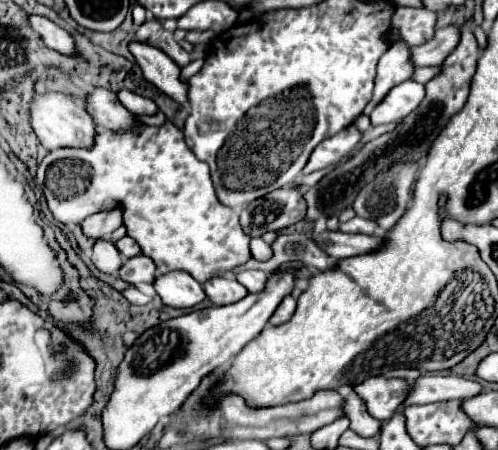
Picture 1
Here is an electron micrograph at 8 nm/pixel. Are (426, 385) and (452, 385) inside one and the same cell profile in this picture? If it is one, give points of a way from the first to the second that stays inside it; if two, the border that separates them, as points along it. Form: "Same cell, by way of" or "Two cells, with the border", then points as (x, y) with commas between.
Same cell, by way of (438, 382)

